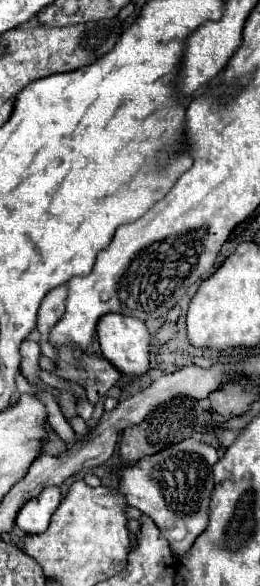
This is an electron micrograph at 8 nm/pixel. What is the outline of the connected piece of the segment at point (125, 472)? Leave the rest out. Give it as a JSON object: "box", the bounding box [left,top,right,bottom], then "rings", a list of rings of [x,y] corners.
{"box":[120,439,218,557],"rings":[[[186,439],[122,469],[120,491],[126,495],[128,505],[140,509],[158,525],[176,557],[182,557],[208,525],[210,495],[214,491],[212,467],[216,461],[218,451],[212,445]]]}

